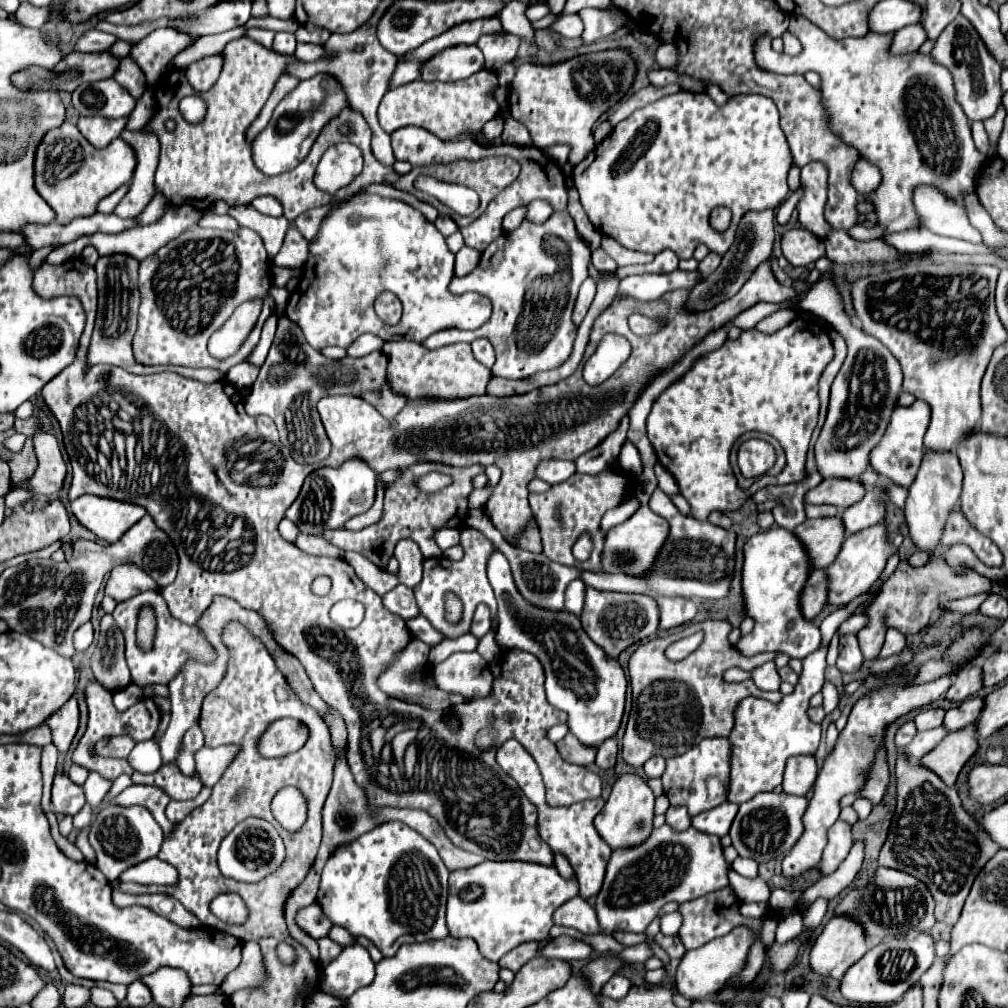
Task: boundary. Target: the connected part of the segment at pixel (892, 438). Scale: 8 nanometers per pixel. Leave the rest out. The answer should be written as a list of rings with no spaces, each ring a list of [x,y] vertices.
[[[915,401],[909,407],[897,407],[881,443],[871,451],[871,467],[901,487],[909,487],[915,481],[919,463],[923,459],[923,437],[929,427],[931,407],[923,401]]]

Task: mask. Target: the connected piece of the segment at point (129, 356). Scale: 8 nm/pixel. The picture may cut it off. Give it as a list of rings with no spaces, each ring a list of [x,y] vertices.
[[[115,253],[99,257],[95,263],[97,269],[97,285],[99,285],[99,309],[95,331],[89,345],[89,363],[109,363],[119,365],[129,373],[159,373],[161,365],[147,367],[139,365],[131,351],[131,339],[135,337],[135,327],[139,319],[139,261],[135,257]]]

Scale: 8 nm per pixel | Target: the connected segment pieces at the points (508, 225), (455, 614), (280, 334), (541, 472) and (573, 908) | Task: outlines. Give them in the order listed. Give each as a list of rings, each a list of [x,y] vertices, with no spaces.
[[[525,207],[513,209],[511,213],[507,213],[503,219],[503,231],[513,231],[523,221],[523,217],[525,217]]]
[[[448,593],[445,598],[446,619],[452,623],[458,623],[461,619],[461,603],[453,593]]]
[[[281,315],[271,351],[259,371],[257,381],[251,387],[251,395],[245,399],[245,411],[249,415],[269,415],[279,429],[281,443],[291,451],[291,457],[299,463],[315,463],[325,459],[331,447],[317,413],[317,401],[321,397],[345,393],[359,395],[375,405],[387,421],[393,421],[397,417],[397,413],[405,407],[405,399],[393,395],[391,389],[387,389],[387,357],[381,351],[369,353],[359,359],[343,357],[335,361],[323,357],[313,347],[305,349],[305,341],[307,339],[303,339],[303,331],[299,331],[299,327],[291,323],[291,319]]]
[[[543,459],[537,469],[535,469],[535,477],[542,479],[554,485],[567,480],[575,473],[575,463],[573,461],[559,461],[559,459]]]
[[[575,897],[575,899],[569,899],[567,903],[563,903],[555,915],[553,915],[553,921],[557,925],[565,925],[565,927],[573,927],[581,933],[589,933],[589,935],[595,935],[599,933],[599,925],[597,925],[597,915],[595,915],[595,909],[583,899],[583,897]]]

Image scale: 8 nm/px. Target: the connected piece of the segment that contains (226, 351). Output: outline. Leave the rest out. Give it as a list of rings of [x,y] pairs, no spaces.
[[[261,299],[240,304],[233,311],[233,315],[209,337],[209,353],[217,359],[233,355],[249,335],[253,323],[259,317],[262,305]]]

